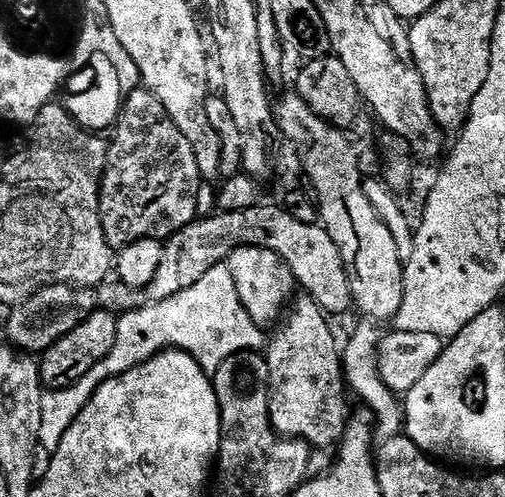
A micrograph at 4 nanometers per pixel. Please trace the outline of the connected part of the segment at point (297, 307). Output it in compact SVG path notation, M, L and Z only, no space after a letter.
M305 295L299 296L299 301L295 300L289 306L288 312L281 318L280 324L273 330L274 338L269 338L268 344L264 349L264 356L268 363L268 375L270 376L270 422L274 428L275 433L284 437L296 437L299 441L306 441L314 449L333 450L335 446L341 442L346 435L346 426L348 424L348 412L346 413L346 393L348 397L348 386L346 383L346 375L342 368L342 353L340 352L340 341L334 338L334 333L330 330L327 314L322 312L316 302Z

